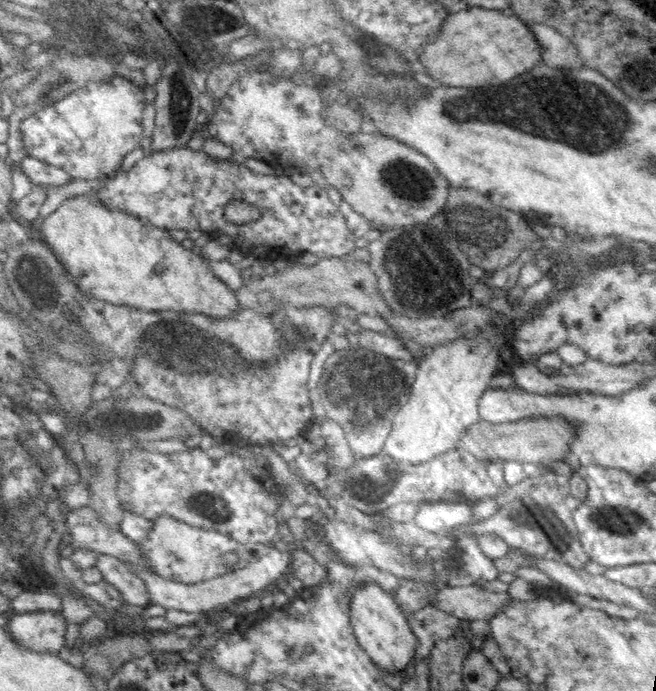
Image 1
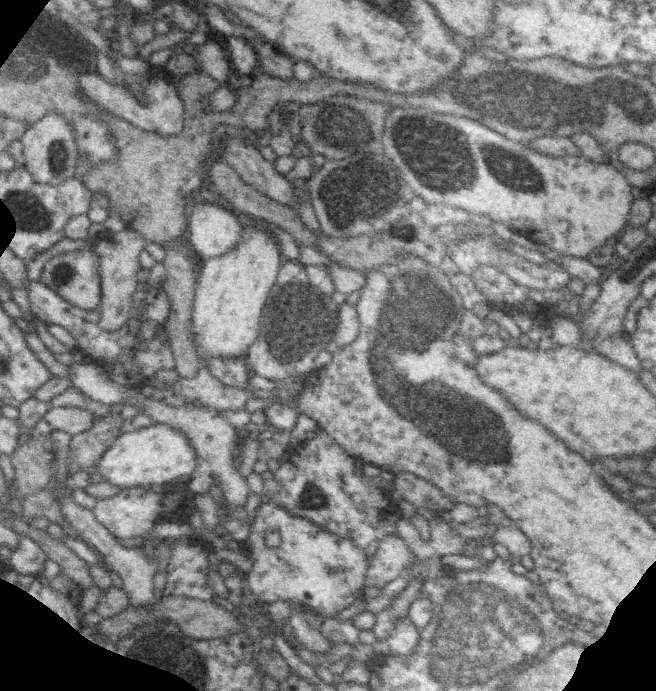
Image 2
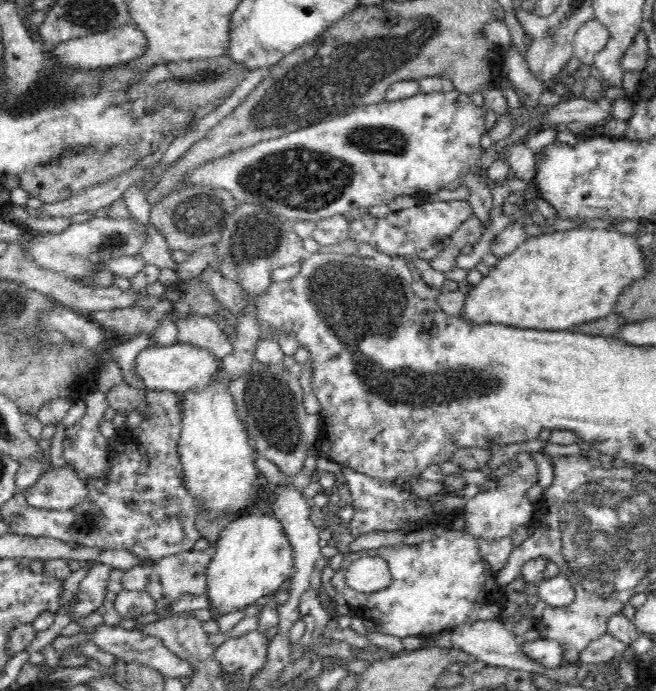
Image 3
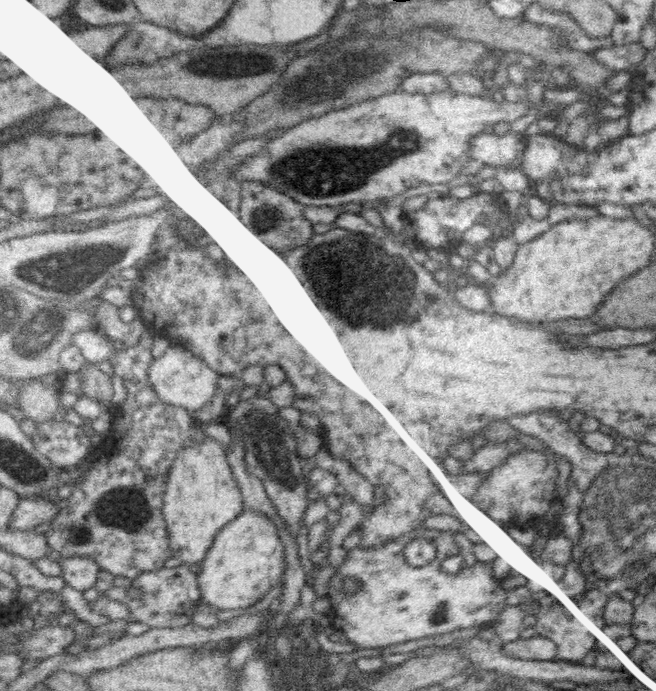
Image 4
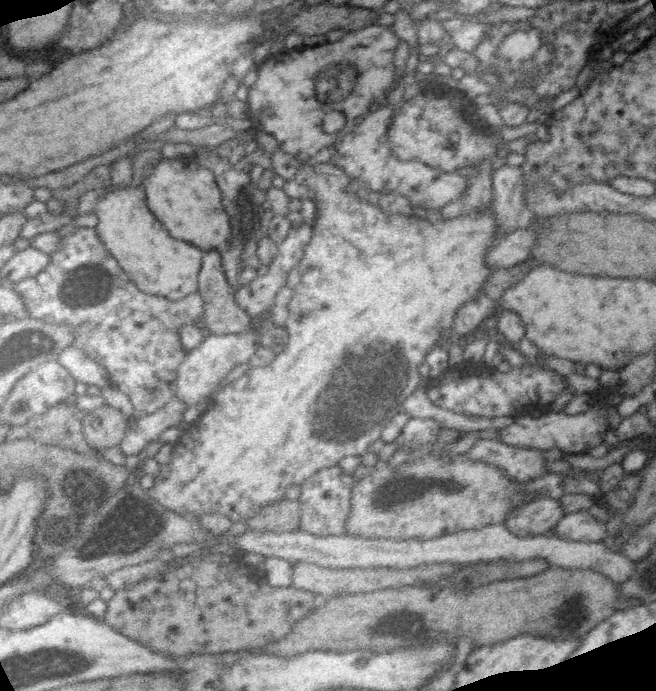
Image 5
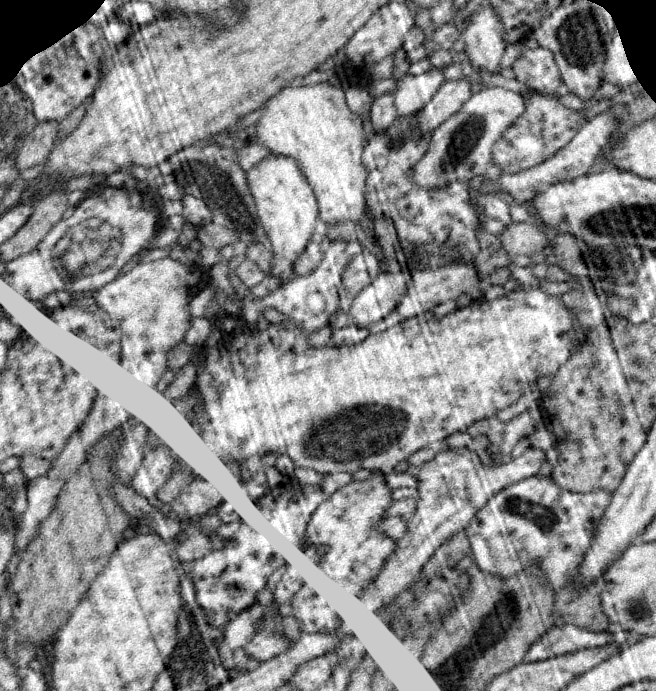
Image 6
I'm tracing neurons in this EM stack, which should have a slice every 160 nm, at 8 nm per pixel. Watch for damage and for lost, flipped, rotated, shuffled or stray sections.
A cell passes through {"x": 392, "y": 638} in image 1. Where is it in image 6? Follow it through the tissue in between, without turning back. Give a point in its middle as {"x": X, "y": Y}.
{"x": 285, "y": 205}

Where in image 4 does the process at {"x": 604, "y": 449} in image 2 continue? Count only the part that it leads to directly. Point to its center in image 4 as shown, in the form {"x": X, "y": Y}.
{"x": 561, "y": 277}

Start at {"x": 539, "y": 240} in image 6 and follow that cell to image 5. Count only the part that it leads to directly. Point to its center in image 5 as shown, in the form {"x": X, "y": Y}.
{"x": 113, "y": 426}

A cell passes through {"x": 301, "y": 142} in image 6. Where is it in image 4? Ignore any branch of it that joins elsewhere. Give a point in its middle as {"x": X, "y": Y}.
{"x": 200, "y": 495}

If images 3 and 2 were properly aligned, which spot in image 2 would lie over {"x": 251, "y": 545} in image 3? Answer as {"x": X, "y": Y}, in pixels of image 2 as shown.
{"x": 187, "y": 431}

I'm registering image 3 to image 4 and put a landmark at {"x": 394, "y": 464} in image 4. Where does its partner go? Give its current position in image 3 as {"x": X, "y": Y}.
{"x": 396, "y": 462}

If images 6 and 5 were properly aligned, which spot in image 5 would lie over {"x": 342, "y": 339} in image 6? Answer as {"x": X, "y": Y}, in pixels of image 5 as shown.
{"x": 280, "y": 342}

